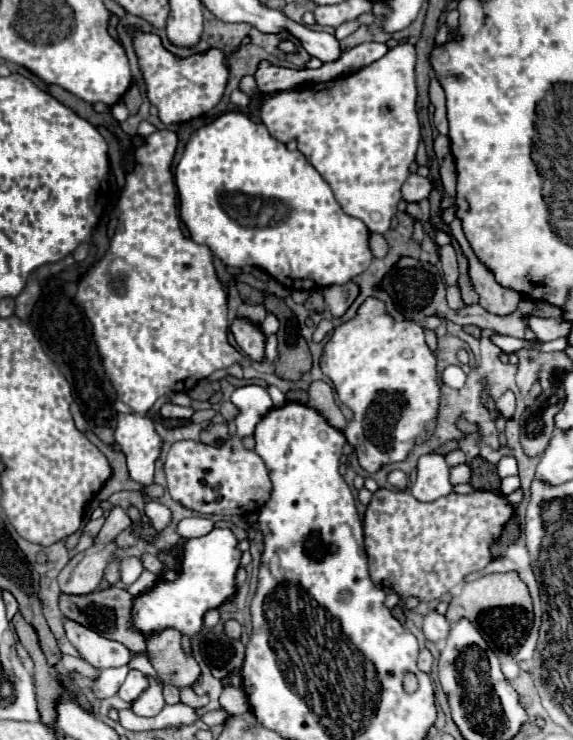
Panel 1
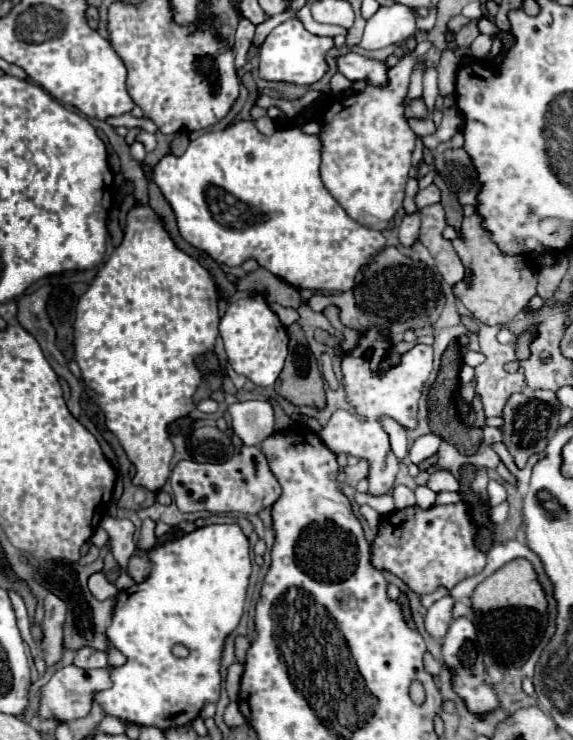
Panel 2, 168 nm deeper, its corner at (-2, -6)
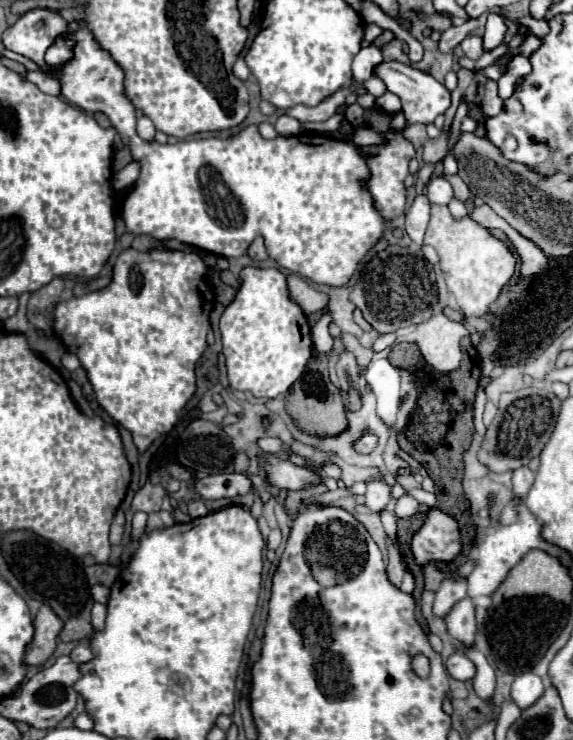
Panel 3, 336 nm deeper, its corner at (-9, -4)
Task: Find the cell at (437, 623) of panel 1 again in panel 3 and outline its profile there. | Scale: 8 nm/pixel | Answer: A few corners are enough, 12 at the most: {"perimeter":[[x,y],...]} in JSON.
{"perimeter":[[444,578],[434,600],[434,614],[466,596],[466,578]]}

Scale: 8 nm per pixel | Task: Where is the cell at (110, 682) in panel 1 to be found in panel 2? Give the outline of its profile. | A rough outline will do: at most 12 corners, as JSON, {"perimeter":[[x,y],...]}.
{"perimeter":[[63,666],[43,688],[39,714],[65,722],[91,712],[111,670]]}

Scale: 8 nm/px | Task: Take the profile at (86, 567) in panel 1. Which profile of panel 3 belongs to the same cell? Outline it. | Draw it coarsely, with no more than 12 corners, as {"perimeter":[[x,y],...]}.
{"perimeter":[[40,606],[26,666],[44,664],[54,654],[64,622]]}

